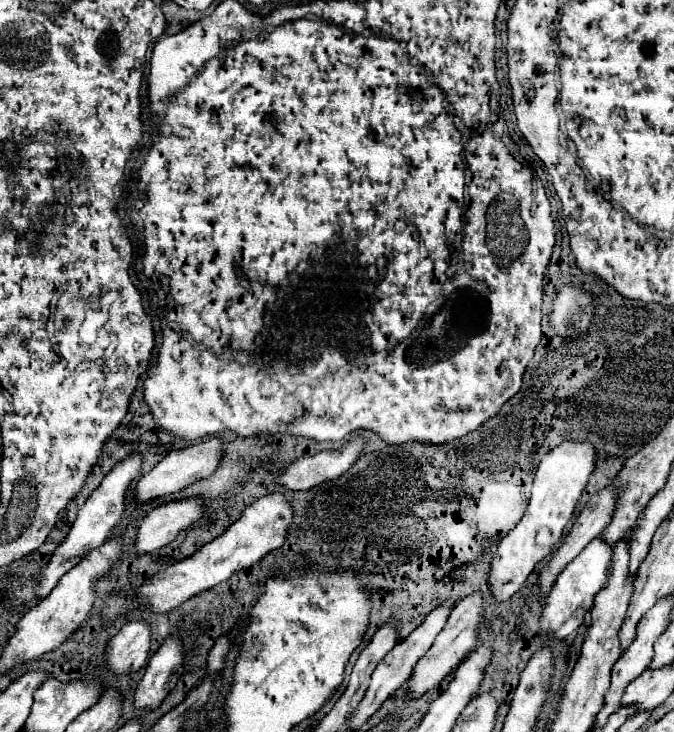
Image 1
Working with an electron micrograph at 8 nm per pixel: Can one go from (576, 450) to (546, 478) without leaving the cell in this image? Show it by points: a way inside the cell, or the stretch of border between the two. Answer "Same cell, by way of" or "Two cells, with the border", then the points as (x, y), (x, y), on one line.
Same cell, by way of (565, 470)

